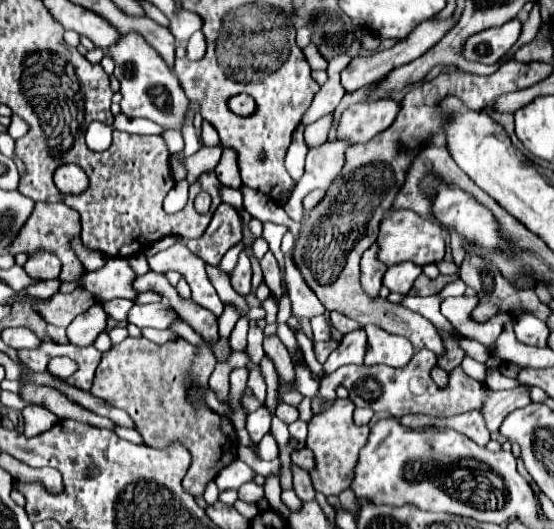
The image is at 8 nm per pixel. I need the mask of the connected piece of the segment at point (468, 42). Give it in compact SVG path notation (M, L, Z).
M511 19L509 23L501 27L491 27L481 33L475 33L465 39L463 43L463 57L467 61L479 61L485 65L493 65L505 55L505 51L511 49L511 45L517 41L521 33L521 21Z

